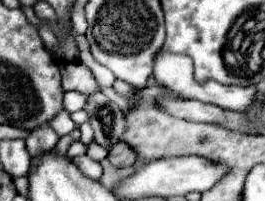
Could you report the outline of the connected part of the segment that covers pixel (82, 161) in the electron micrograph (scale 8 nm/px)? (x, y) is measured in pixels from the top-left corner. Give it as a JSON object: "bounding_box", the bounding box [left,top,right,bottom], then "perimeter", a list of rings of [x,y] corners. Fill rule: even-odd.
{"bounding_box":[71,156,101,180],"perimeter":[[[75,156],[75,158],[71,158],[71,162],[73,162],[87,178],[99,180],[99,176],[101,176],[101,164],[99,164],[99,162],[91,160],[89,156]]]}

